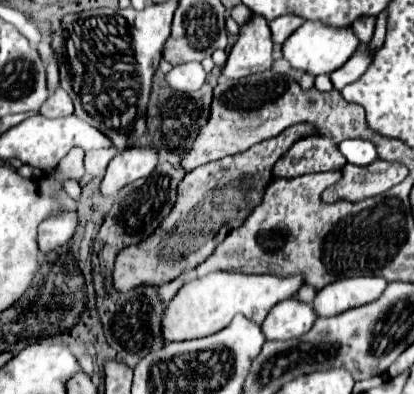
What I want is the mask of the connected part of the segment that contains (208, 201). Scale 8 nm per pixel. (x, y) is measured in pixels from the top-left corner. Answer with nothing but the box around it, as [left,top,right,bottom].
[113,122,315,292]

